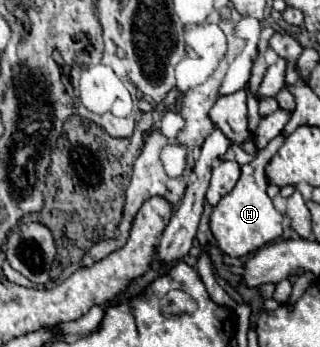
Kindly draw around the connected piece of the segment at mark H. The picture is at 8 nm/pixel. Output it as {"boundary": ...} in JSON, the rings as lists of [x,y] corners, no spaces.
{"boundary":[[[281,132],[267,144],[265,150],[259,150],[255,154],[253,162],[241,166],[241,176],[239,176],[235,188],[227,196],[223,196],[219,200],[219,204],[213,208],[209,226],[213,230],[217,246],[229,256],[251,254],[251,252],[259,250],[261,246],[277,240],[283,234],[283,214],[277,212],[277,208],[273,206],[273,200],[265,192],[265,188],[267,188],[265,166],[269,164],[269,160],[275,156],[275,152],[281,148],[283,142],[285,142],[285,134]]]}

